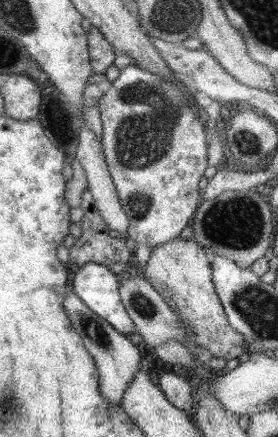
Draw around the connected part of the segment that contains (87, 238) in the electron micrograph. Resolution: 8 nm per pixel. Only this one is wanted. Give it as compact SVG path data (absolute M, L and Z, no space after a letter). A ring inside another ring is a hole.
M87 188L82 192L79 207L83 211L82 219L78 223L81 234L68 249L69 261L78 267L94 262L110 270L113 275L124 269L131 269L133 255L129 253L132 253L132 248L125 248L130 243L111 242L113 238L109 236L109 227L101 218Z

